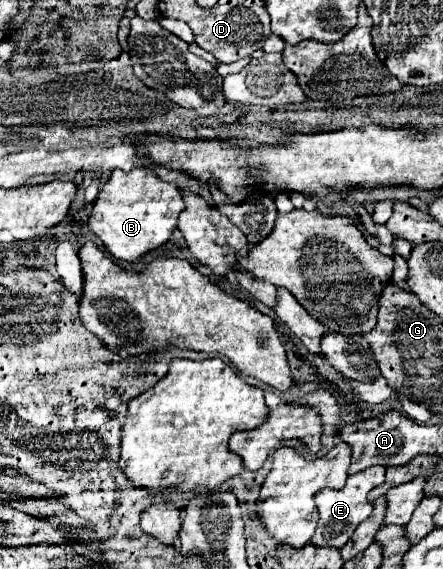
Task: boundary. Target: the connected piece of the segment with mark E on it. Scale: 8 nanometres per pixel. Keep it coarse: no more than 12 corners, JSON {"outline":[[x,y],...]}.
{"outline":[[385,468],[349,476],[341,490],[315,494],[309,544],[343,548],[373,512],[367,494]]}

